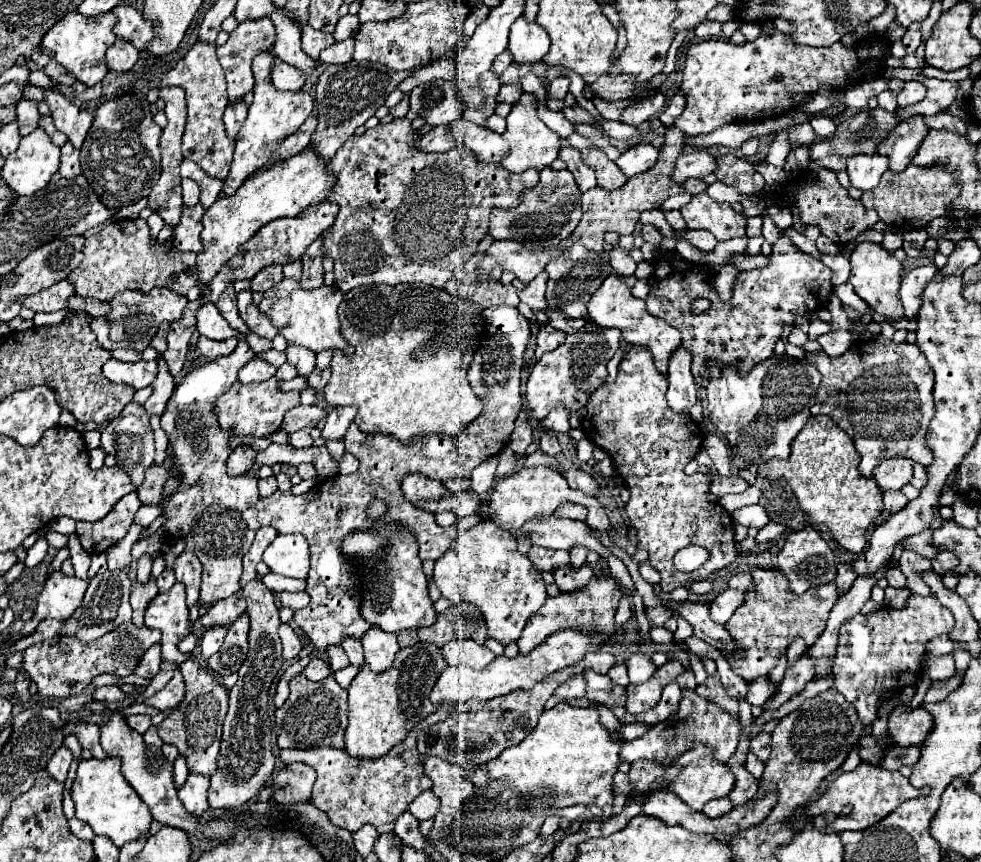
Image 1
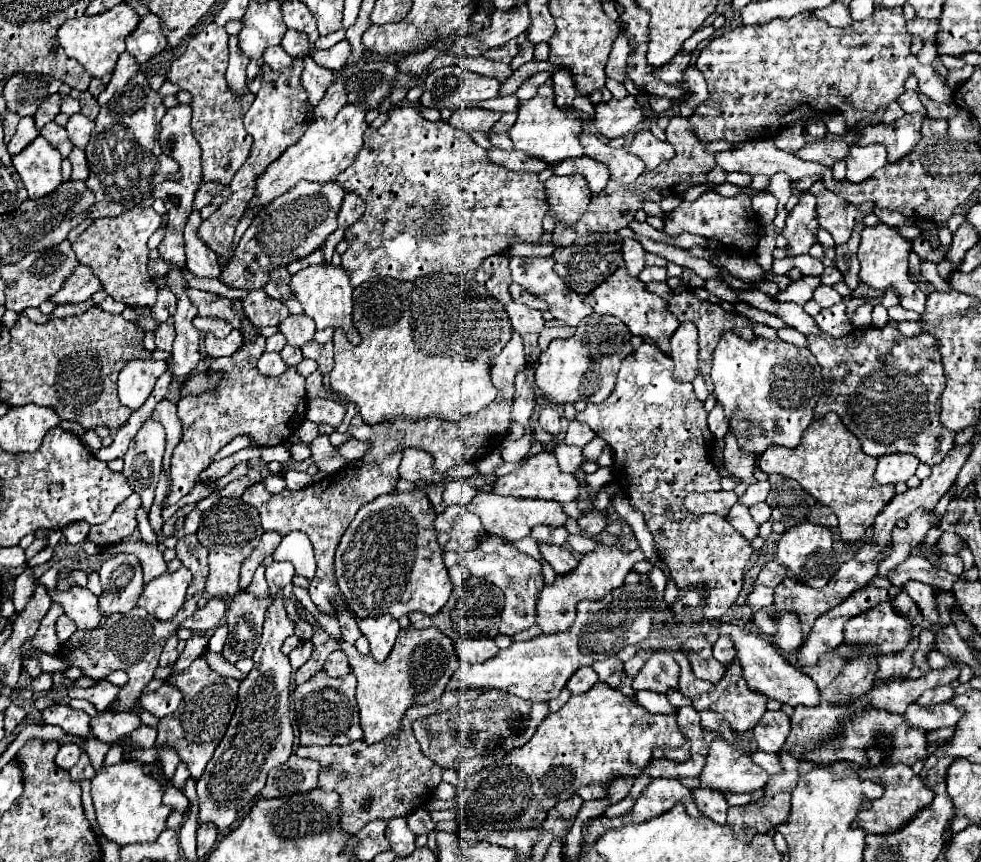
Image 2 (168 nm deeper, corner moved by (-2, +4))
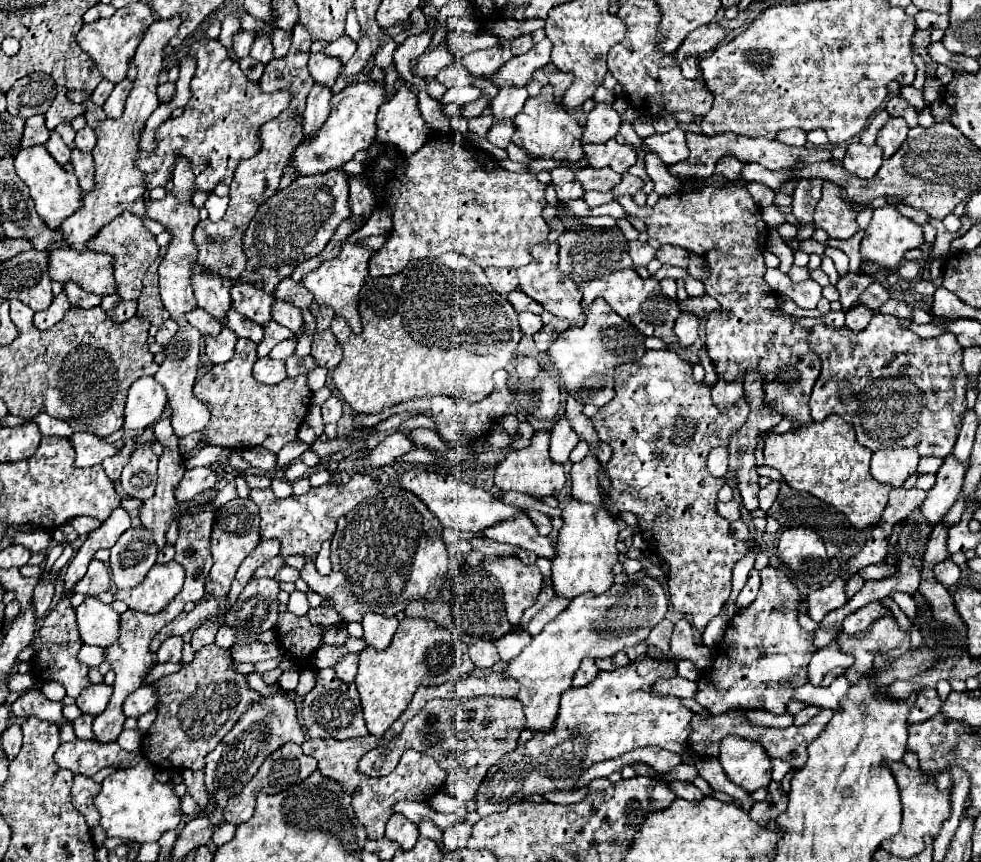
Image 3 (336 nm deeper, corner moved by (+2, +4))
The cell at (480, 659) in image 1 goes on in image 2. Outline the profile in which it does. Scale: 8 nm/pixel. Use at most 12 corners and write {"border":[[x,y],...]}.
{"border":[[464,637],[456,643],[460,659],[470,665],[498,655],[492,639]]}

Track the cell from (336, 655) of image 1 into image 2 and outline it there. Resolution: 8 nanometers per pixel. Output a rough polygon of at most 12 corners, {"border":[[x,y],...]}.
{"border":[[308,589],[294,597],[340,643],[358,677],[366,743],[438,699],[462,665],[438,631],[400,629],[384,663],[341,639]]}

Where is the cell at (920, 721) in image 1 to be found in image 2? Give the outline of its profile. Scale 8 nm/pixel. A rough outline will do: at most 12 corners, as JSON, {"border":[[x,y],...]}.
{"border":[[950,701],[926,707],[922,727],[954,727],[964,709]]}

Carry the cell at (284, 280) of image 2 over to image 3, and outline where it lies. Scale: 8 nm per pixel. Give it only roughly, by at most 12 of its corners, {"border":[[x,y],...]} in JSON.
{"border":[[282,279],[274,297],[304,309],[312,303],[302,283]]}

